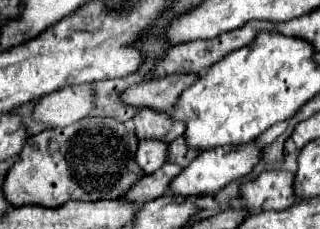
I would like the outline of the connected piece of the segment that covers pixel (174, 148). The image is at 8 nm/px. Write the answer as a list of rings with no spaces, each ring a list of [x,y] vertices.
[[[183,136],[167,146],[167,162],[175,162],[175,164],[179,164],[179,166],[183,166],[183,168],[185,168],[197,154],[199,154],[197,150],[191,150],[191,148],[185,146],[185,138],[183,138]]]

